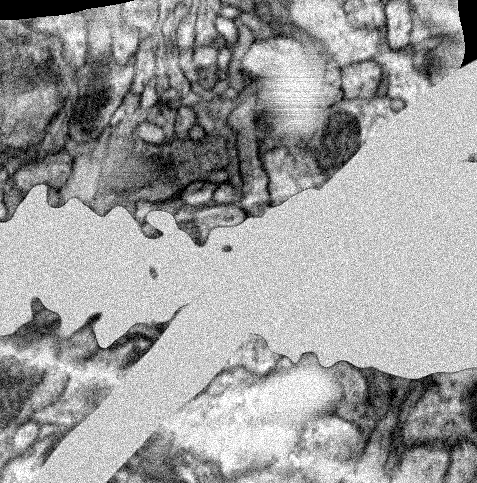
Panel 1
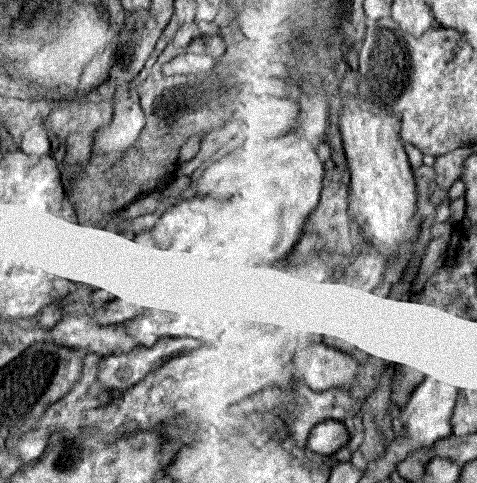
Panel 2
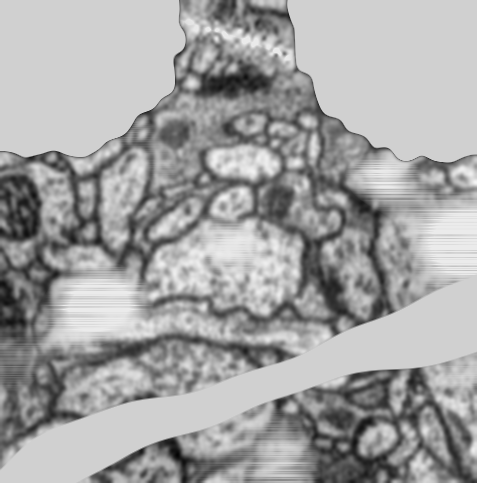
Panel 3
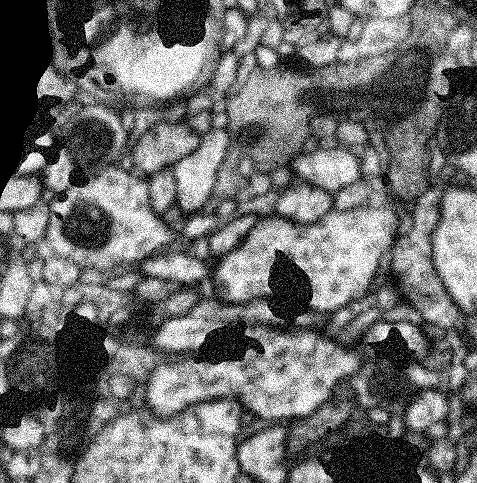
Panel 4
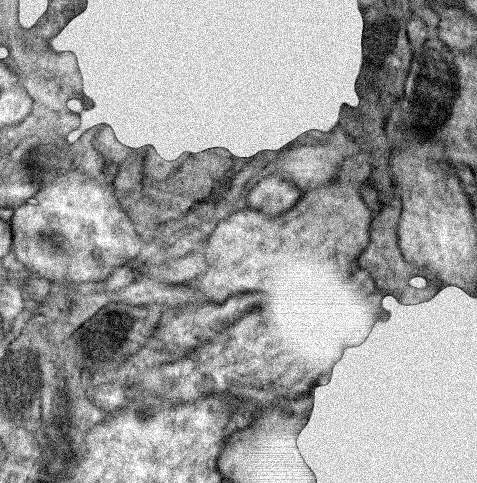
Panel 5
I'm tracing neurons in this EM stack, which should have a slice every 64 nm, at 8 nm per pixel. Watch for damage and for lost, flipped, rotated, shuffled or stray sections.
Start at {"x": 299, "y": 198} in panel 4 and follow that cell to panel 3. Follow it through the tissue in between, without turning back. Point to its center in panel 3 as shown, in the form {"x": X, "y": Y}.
{"x": 236, "y": 201}

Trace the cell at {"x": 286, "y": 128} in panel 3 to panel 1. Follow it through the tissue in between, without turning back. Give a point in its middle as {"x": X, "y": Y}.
{"x": 225, "y": 195}

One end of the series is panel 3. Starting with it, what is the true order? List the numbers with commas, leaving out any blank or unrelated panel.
3, 4, 5, 2, 1

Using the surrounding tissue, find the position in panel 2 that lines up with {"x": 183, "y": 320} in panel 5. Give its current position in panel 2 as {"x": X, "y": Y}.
{"x": 109, "y": 362}

